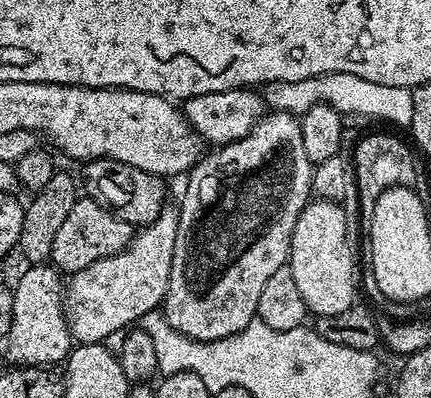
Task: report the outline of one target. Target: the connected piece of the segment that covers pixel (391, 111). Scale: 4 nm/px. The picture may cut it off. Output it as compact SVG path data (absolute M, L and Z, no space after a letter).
M350 72L319 74L317 78L307 78L297 82L269 82L263 87L262 97L269 107L276 112L305 114L314 104L321 102L334 108L342 116L357 114L360 118L381 118L384 122L393 122L396 126L411 127L414 116L412 92L406 86L373 84L354 76Z

